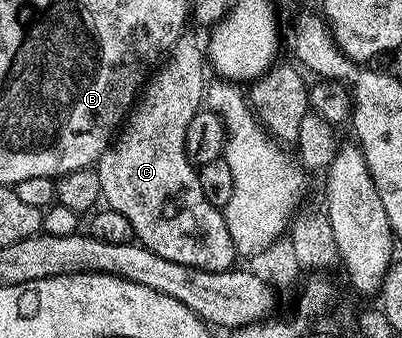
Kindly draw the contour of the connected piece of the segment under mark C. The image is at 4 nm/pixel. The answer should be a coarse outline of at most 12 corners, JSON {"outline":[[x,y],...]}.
{"outline":[[179,39],[98,158],[105,206],[180,265],[228,271],[186,152],[206,67]]}

